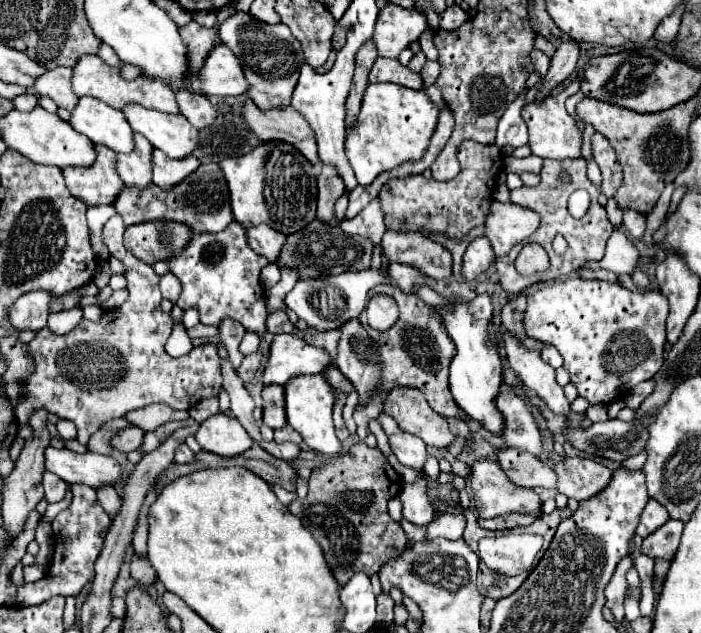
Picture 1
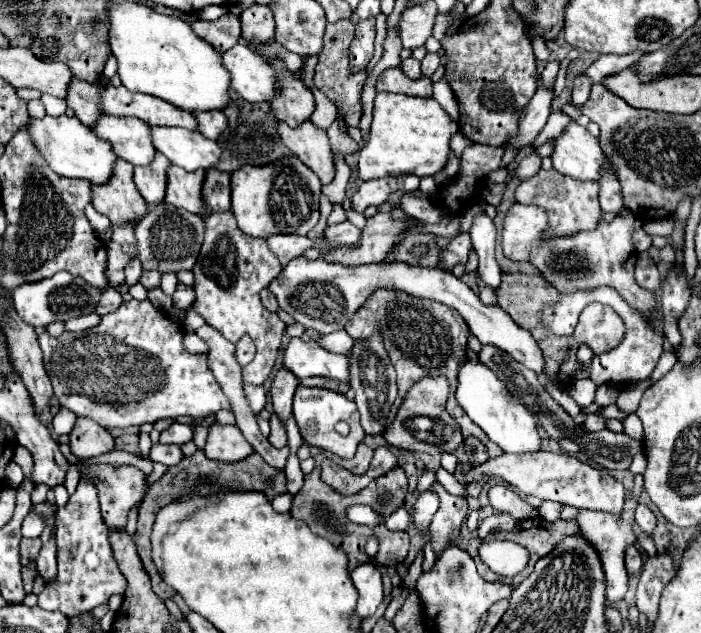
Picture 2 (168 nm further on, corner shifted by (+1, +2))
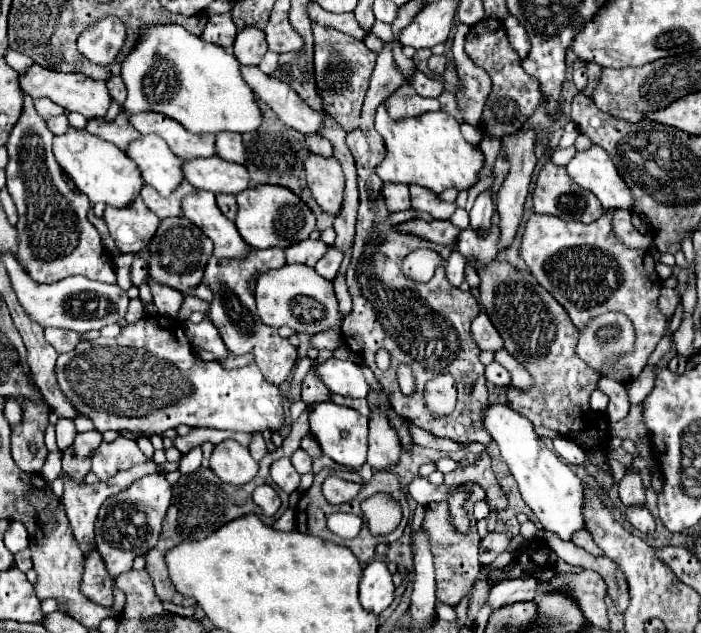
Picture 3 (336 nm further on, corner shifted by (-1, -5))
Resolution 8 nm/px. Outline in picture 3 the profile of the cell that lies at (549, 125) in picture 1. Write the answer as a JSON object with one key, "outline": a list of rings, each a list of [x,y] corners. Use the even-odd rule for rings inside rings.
{"outline":[[[592,145],[588,151],[576,153],[566,169],[580,187],[592,191],[600,199],[606,211],[634,209],[634,197],[630,189],[602,147]]]}

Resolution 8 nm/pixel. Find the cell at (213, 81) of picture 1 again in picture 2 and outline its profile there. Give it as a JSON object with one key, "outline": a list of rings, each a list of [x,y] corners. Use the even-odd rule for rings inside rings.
{"outline":[[[238,42],[234,48],[224,52],[222,64],[232,74],[230,90],[240,98],[248,102],[268,102],[274,96],[274,72],[264,58],[250,52],[244,42]]]}

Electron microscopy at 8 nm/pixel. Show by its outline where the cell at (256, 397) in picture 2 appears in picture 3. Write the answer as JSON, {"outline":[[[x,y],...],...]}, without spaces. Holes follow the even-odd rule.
{"outline":[[[146,315],[138,323],[126,325],[116,339],[98,337],[98,341],[86,341],[84,349],[78,347],[76,351],[58,357],[56,375],[64,395],[82,415],[92,419],[100,433],[108,429],[162,433],[180,423],[188,427],[214,427],[244,433],[262,433],[266,429],[276,433],[284,425],[284,399],[280,387],[268,383],[254,363],[242,369],[226,371],[216,361],[202,361],[200,357],[194,357],[194,349],[182,331],[182,323],[168,317]],[[132,351],[152,357],[132,357]]]}

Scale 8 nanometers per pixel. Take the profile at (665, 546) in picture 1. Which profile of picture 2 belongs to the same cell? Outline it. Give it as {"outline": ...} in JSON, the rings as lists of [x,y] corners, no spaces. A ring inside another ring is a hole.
{"outline":[[[630,546],[630,548],[626,550],[626,570],[628,570],[630,576],[632,576],[634,572],[640,570],[640,566],[642,566],[642,554],[636,546]]]}

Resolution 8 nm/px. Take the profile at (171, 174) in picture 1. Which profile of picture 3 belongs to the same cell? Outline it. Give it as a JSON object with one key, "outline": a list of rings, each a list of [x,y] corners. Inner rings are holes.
{"outline":[[[198,191],[198,195],[190,195],[184,199],[184,215],[186,219],[190,219],[196,227],[202,229],[204,235],[208,235],[214,241],[214,255],[218,259],[246,259],[250,253],[250,247],[246,245],[246,241],[240,237],[236,225],[232,221],[228,221],[222,211],[216,205],[216,197],[210,195],[210,191]]]}

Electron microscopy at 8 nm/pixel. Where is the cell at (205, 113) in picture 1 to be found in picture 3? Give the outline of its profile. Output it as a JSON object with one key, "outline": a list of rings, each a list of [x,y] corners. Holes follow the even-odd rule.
{"outline":[[[222,133],[216,137],[216,147],[218,147],[218,155],[222,159],[238,163],[238,165],[246,165],[246,149],[242,143],[242,135]]]}

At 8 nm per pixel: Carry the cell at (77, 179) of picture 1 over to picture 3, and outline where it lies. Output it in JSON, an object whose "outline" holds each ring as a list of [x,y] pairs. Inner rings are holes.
{"outline":[[[140,197],[134,201],[134,207],[106,207],[104,221],[122,253],[138,253],[148,247],[160,225],[160,219],[142,203]]]}

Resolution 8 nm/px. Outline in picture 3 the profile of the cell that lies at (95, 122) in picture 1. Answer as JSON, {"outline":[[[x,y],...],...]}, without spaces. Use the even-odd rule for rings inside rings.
{"outline":[[[144,135],[138,143],[130,143],[128,157],[140,167],[146,185],[152,185],[162,197],[174,193],[184,181],[184,161],[178,159],[158,135]]]}

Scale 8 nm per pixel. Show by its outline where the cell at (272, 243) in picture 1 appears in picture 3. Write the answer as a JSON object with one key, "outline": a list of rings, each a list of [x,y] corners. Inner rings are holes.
{"outline":[[[306,239],[302,243],[288,247],[284,253],[286,253],[286,263],[304,263],[314,267],[324,257],[326,251],[328,251],[328,245],[324,245],[322,241]]]}

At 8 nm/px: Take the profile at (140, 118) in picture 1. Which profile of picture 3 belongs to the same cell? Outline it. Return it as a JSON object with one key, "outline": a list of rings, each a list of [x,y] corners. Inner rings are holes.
{"outline":[[[214,157],[214,159],[192,159],[190,163],[184,161],[184,171],[186,171],[186,181],[190,185],[194,185],[196,189],[210,191],[214,195],[218,195],[218,193],[238,195],[238,193],[242,193],[242,191],[246,191],[250,187],[248,169],[242,167],[242,165],[238,165],[238,163],[226,163],[220,157]]]}

